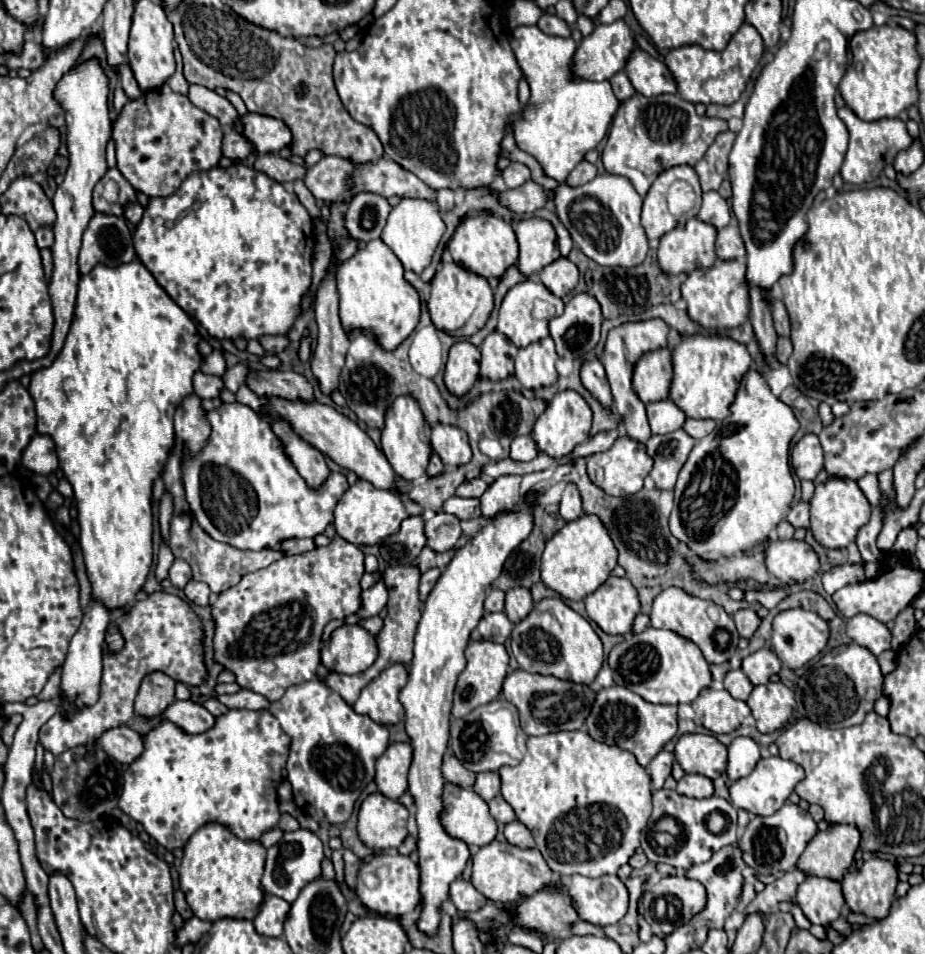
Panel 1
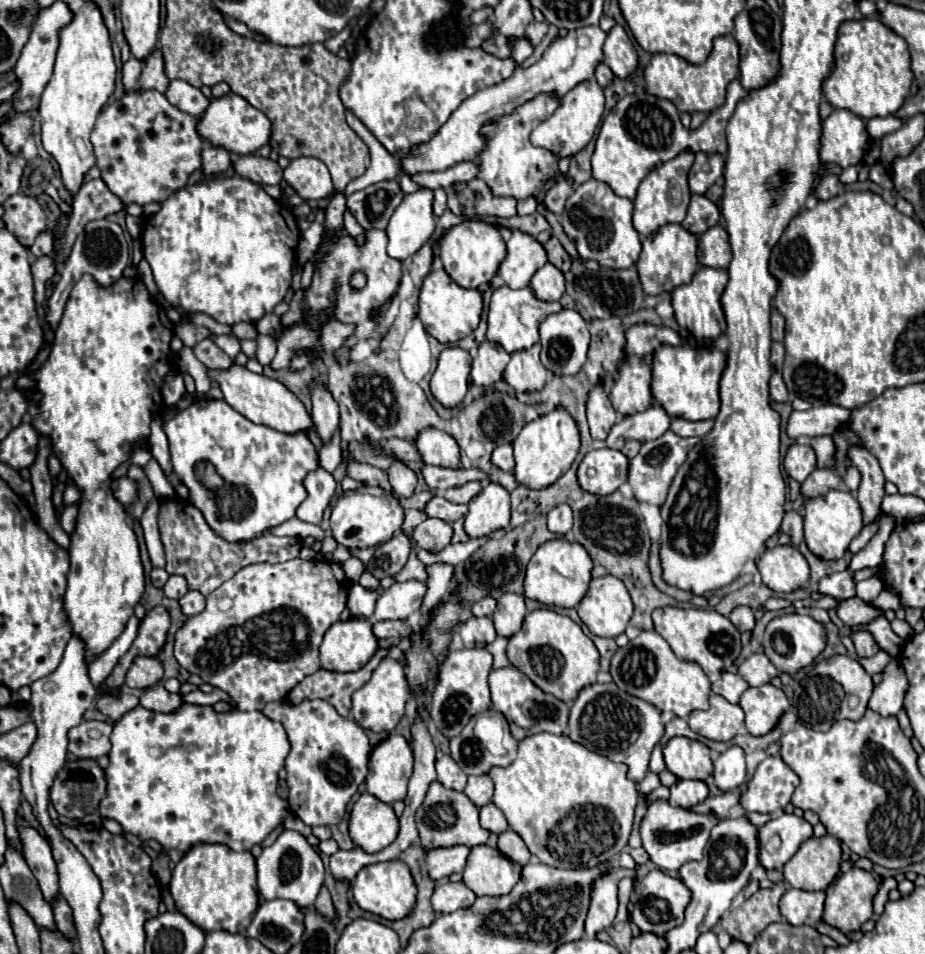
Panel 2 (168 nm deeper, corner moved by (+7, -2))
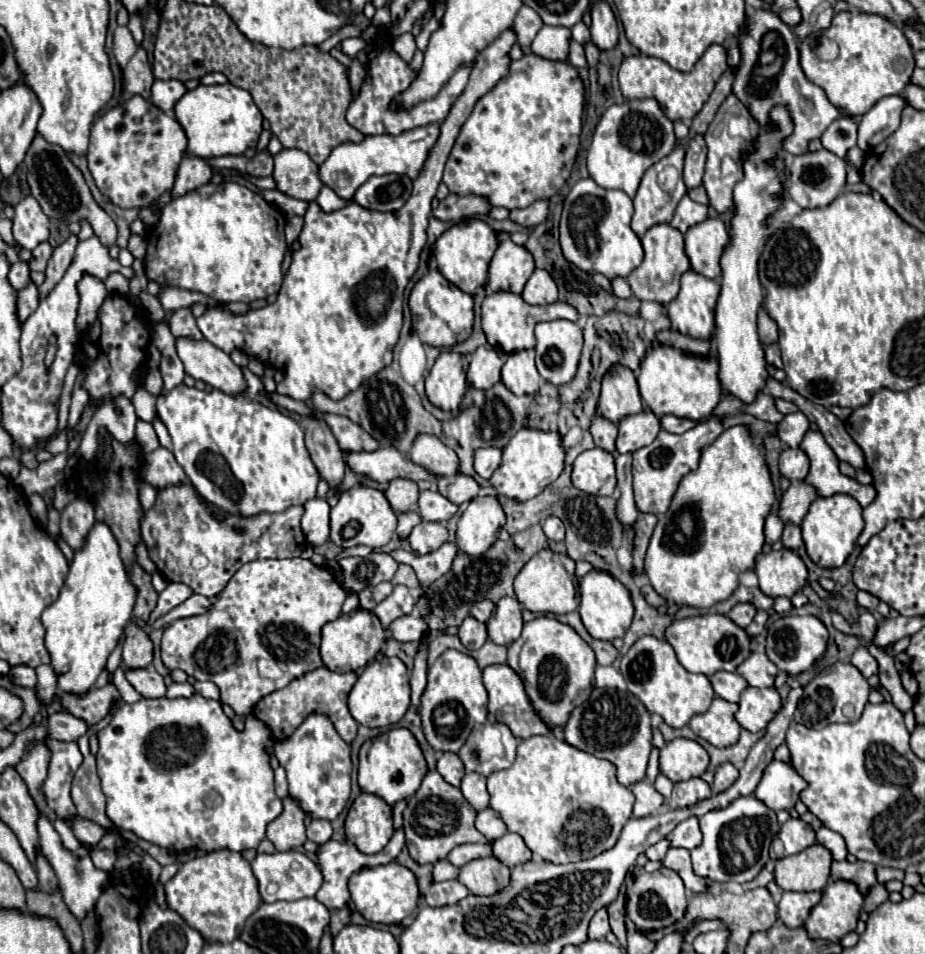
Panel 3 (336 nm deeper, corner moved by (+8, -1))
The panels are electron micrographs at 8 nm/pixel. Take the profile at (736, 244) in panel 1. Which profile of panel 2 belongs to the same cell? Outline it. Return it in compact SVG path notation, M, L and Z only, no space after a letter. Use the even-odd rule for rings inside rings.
M714 226L698 236L698 260L702 266L728 268L728 232L722 226Z

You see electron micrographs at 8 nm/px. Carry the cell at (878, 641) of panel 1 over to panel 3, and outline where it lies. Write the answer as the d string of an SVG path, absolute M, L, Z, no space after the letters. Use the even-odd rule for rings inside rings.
M857 647L857 651L853 653L853 657L851 657L851 663L861 671L861 675L865 677L865 679L869 679L871 675L877 675L879 671L877 671L877 661L875 661L875 657L867 651L867 647Z

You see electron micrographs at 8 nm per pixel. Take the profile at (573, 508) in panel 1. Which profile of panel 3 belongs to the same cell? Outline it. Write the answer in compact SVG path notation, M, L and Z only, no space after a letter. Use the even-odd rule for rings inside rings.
M547 517L543 523L543 531L545 531L547 539L551 539L551 541L563 541L565 539L563 521L557 517Z

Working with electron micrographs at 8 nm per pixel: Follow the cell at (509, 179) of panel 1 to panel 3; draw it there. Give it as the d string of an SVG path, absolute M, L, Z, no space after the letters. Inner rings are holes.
M523 55L523 59L517 59L517 61L511 61L509 63L509 71L507 75L491 89L487 91L487 95L483 95L483 99L479 99L479 103L475 103L471 115L467 117L467 121L463 123L457 139L455 139L455 145L449 153L449 159L445 163L445 171L443 171L443 183L449 187L451 193L457 193L457 195L479 195L479 197L485 197L489 201L489 205L493 207L505 207L505 209L521 209L521 207L529 207L531 203L535 203L537 199L551 199L553 195L557 195L565 181L569 179L571 175L571 169L575 165L575 159L577 159L577 151L579 151L579 145L581 145L581 115L583 115L583 105L585 105L585 87L583 87L583 79L579 77L579 69L569 65L567 61L553 61L553 59L545 59L545 57L539 57L539 55Z

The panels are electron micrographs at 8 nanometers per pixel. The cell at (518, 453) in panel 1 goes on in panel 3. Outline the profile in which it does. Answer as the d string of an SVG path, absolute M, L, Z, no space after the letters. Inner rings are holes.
M487 447L487 449L477 449L475 451L473 467L483 479L489 479L499 465L501 465L501 449Z

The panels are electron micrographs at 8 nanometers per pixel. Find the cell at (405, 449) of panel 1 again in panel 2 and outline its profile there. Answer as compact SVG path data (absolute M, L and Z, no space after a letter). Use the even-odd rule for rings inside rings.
M398 458L392 460L392 464L388 468L388 478L390 478L390 484L392 484L394 494L398 494L402 498L414 494L416 474L404 462L400 462Z

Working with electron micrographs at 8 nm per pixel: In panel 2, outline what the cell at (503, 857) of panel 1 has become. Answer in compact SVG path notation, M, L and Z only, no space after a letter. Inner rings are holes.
M474 846L466 860L464 884L476 896L506 896L520 880L522 866L508 860L498 848Z

